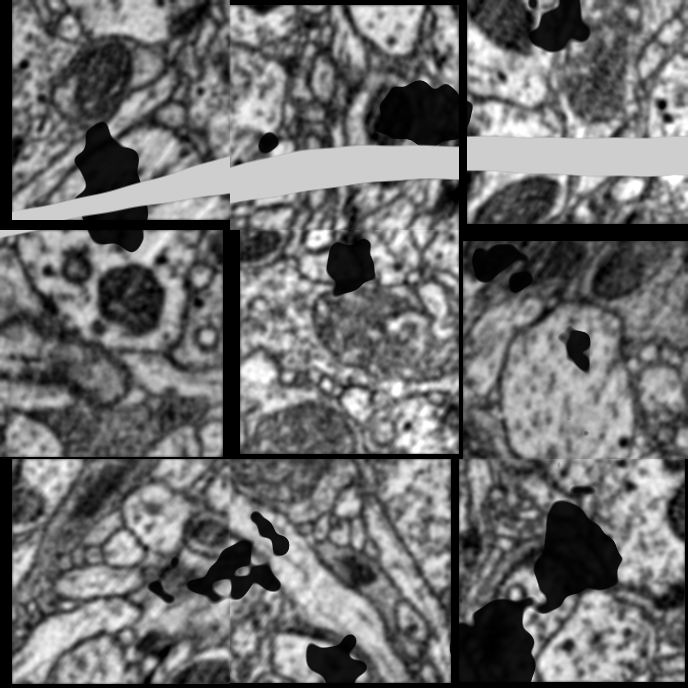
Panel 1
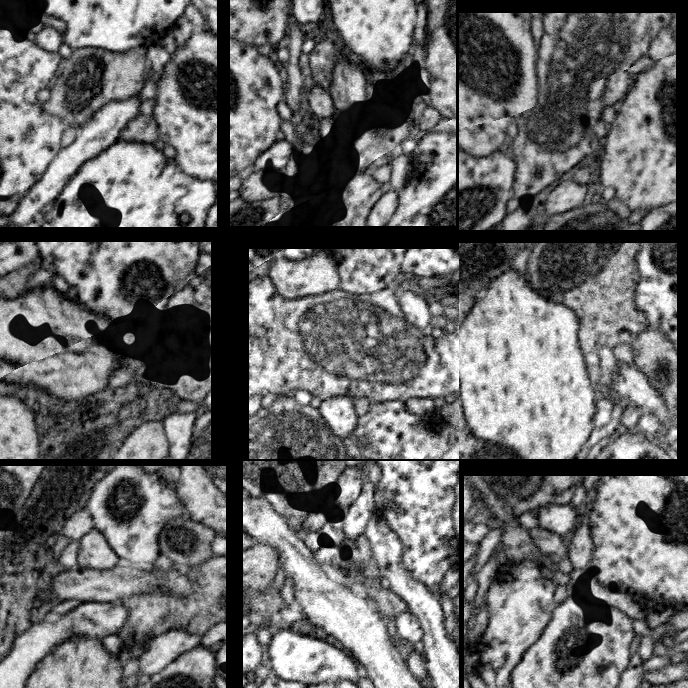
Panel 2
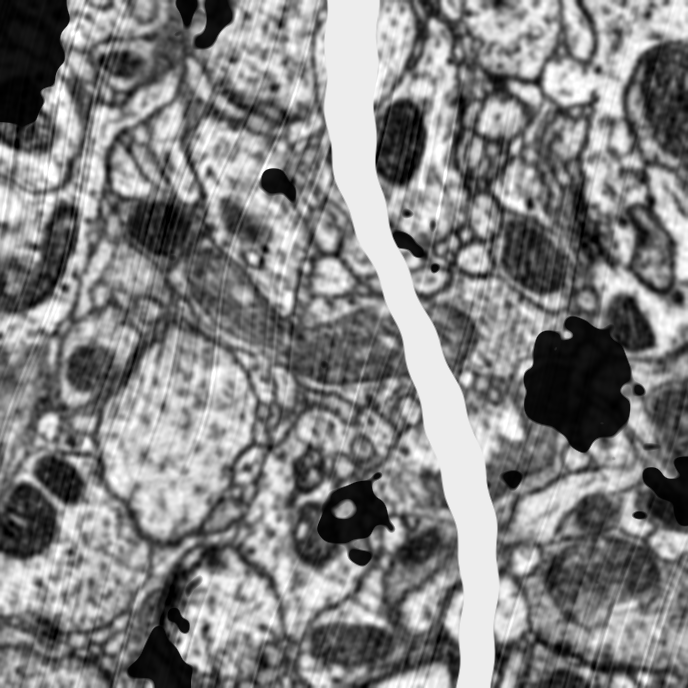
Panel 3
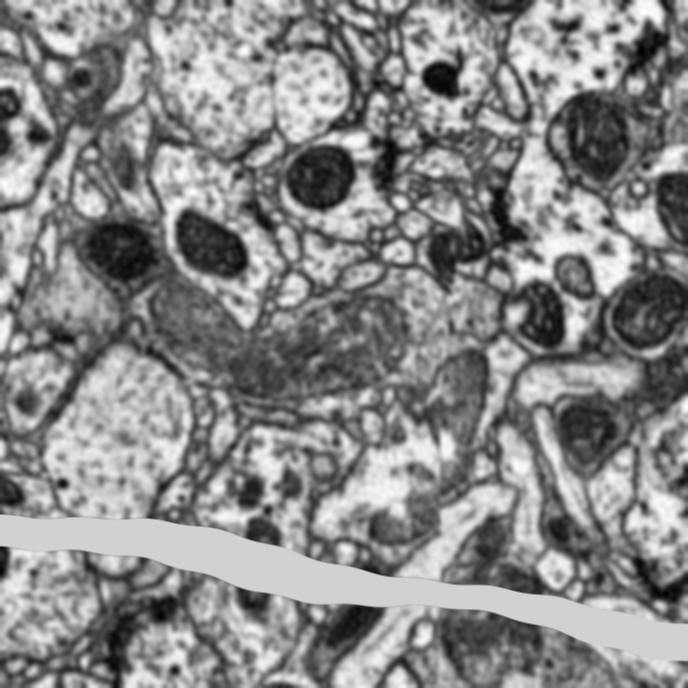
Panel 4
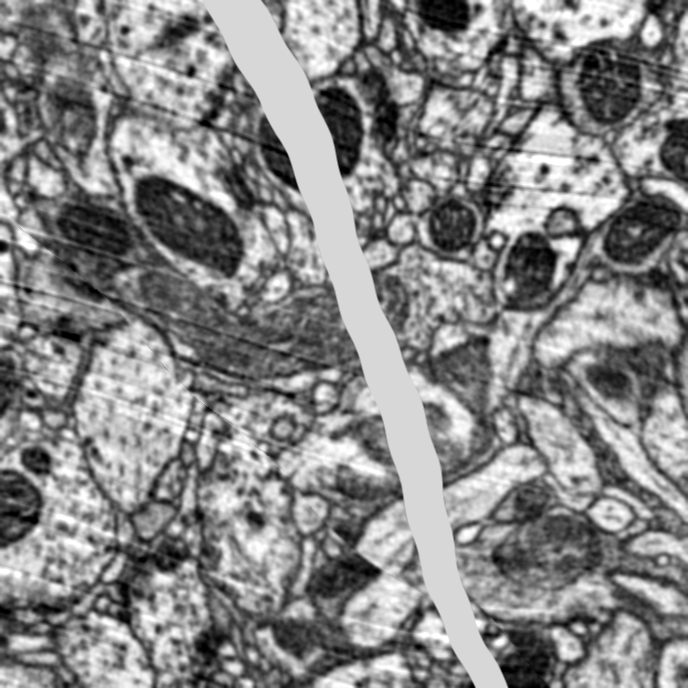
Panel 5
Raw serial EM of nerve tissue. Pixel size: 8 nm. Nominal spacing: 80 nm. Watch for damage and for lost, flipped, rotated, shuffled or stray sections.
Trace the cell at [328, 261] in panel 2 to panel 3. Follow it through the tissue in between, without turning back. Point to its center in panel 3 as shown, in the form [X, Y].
[424, 282]

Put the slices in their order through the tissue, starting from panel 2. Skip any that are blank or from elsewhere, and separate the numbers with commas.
2, 1, 5, 4, 3

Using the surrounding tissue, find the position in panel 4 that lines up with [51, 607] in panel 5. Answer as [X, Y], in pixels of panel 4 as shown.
[33, 654]

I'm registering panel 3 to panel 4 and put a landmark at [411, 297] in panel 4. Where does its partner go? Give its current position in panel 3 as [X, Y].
[486, 303]

